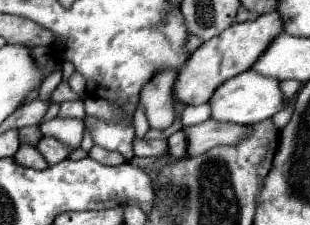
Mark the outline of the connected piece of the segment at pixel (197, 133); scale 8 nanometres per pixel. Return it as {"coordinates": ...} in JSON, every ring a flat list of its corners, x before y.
{"coordinates":[[208,119,200,125,184,127,184,135,188,141,188,153,186,157,194,157,200,153,206,153,208,149,216,145,232,145,238,143,244,133,248,133,250,127,244,125,232,125,232,123,218,123,214,119]]}

